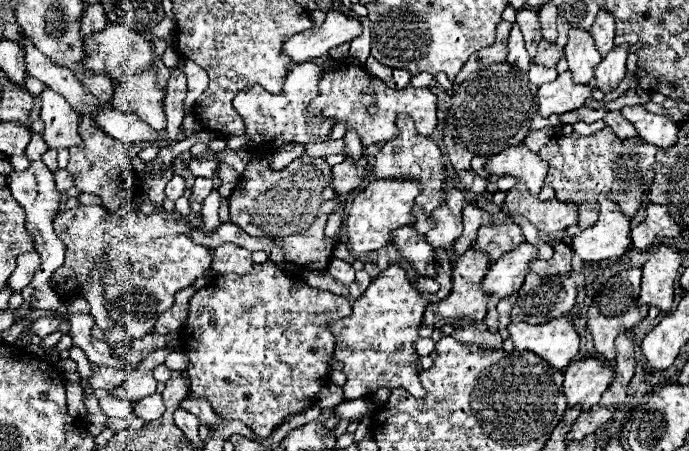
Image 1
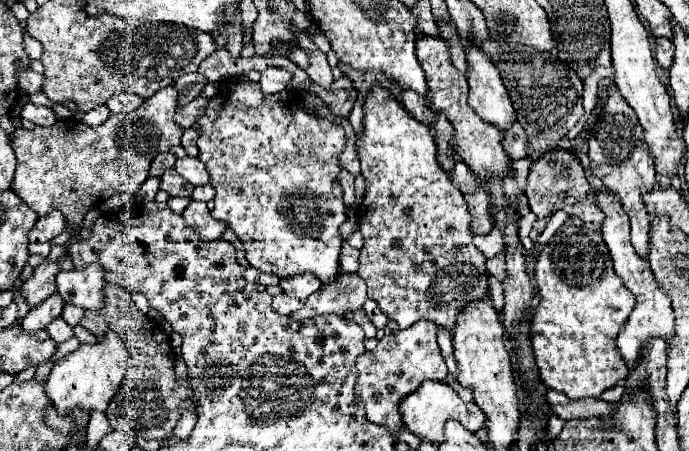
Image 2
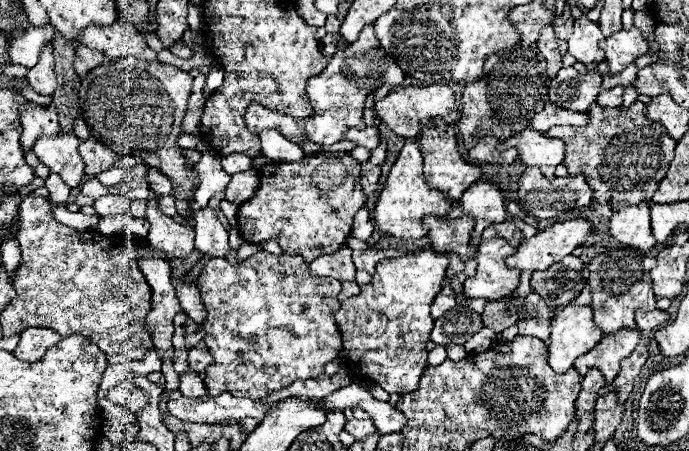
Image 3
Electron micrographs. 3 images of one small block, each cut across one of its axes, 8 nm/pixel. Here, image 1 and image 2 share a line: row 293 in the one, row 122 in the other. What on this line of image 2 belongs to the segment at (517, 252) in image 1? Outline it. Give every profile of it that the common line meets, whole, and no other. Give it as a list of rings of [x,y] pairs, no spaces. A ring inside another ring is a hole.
[[[476,46],[466,50],[468,60],[468,104],[488,124],[496,124],[498,130],[506,132],[516,122],[508,90],[502,84],[500,74],[492,66],[490,58]]]

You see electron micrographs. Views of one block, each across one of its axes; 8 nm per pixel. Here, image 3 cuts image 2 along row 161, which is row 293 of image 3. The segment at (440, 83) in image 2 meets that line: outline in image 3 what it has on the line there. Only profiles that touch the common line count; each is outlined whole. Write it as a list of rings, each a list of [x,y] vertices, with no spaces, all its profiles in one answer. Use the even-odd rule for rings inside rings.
[[[504,238],[480,242],[476,252],[478,270],[474,278],[468,278],[464,282],[464,294],[468,298],[484,298],[488,302],[510,296],[518,288],[520,278],[520,272],[506,268],[504,264],[504,260],[512,256],[512,252],[516,252],[516,248]]]

